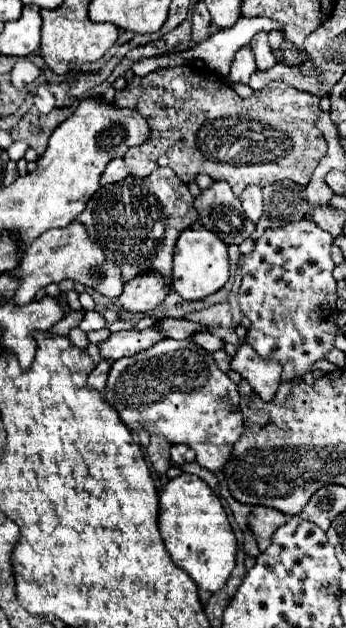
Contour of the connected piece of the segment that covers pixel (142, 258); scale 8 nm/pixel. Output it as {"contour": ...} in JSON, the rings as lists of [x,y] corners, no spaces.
{"contour":[[[155,169],[145,179],[125,177],[119,183],[101,187],[75,221],[85,225],[87,235],[103,249],[105,259],[119,265],[123,283],[157,271],[169,285],[173,247],[181,231],[197,221],[197,211],[187,185],[171,169]]]}

